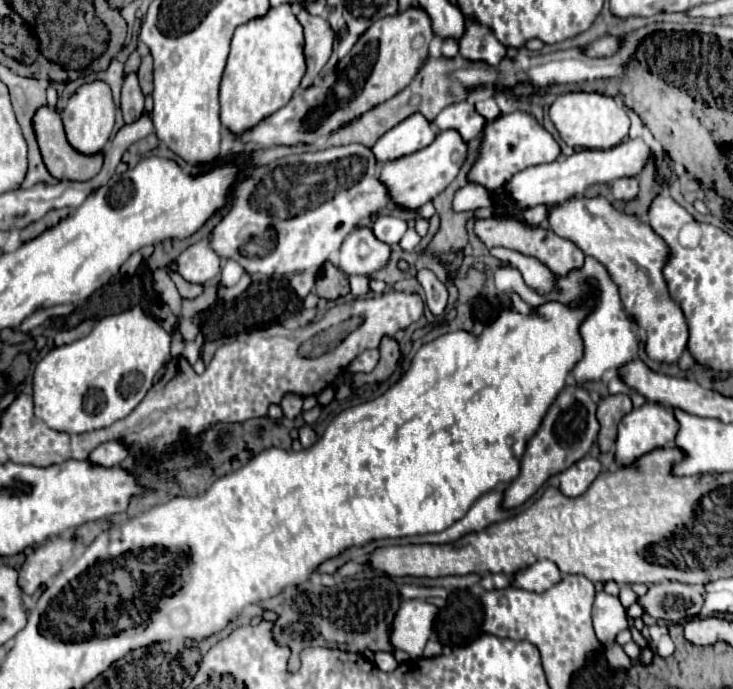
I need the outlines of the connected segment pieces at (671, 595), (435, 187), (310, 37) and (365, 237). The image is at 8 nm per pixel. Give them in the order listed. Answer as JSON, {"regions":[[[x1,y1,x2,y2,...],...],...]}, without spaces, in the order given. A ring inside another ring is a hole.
{"regions":[[[680,582,650,584,648,592,638,598,638,604,646,614,658,620,682,622,686,618,698,616,702,608,702,586]],[[440,130,430,146,404,158,396,158,396,162,386,162,382,166,380,178,390,188,390,194,394,198,392,204,416,210,418,206,436,198,456,178,466,158,468,158,468,144,460,138,460,134,456,134,456,130]],[[296,10,300,24,304,26,304,54,306,54,306,74,304,86,312,86,314,78,320,74,324,64,332,54,332,30,328,22,320,16,312,16,306,10]],[[360,226,342,242,340,248,340,270,344,274,370,276,380,270,390,256,390,246,380,242,370,226]]]}

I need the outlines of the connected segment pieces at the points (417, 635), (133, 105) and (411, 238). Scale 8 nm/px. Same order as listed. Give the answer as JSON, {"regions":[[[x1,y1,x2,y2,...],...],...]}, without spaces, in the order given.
{"regions":[[[402,600,388,640,396,650,404,650,410,658,420,658,426,640,432,634,432,624,438,608,426,600]],[[134,72,126,74,122,86,122,114,124,120,130,124,144,112,144,94,138,84,138,76]],[[408,230,408,232,404,234,404,238,400,240,400,246,402,246,406,252,412,252,418,244,420,244,420,236,418,236,416,230]]]}

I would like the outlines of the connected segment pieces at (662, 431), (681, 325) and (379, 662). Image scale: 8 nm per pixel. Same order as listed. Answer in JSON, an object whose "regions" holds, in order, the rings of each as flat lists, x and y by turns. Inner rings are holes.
{"regions":[[[646,402,640,408,634,408,630,414,626,414,622,418,622,422,618,424,618,440,616,440,616,460,624,466,632,464,638,456,654,450,654,448,662,448,668,442,672,442,676,438,676,432,680,428,680,422,676,420,676,416,672,412,666,410,666,406,658,404,658,402]],[[572,196,562,204,548,206,550,230,580,246,586,256,602,262,612,280,618,284,626,312,636,320,638,328,646,330,646,352,652,360,668,364,678,362,688,344,688,324,680,304,668,294,668,284,662,274,672,252,666,242,636,214,626,214,604,196]],[[374,652,374,662,384,672,392,672,398,666,398,662,394,660,392,652]]]}

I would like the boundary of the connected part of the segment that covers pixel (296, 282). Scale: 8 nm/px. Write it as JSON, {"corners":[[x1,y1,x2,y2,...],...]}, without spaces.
{"corners":[[302,272,302,274,294,274,292,276,292,280,290,280,290,286,294,288,294,292,300,296,300,298,304,298,306,294,310,294,312,292,312,288,314,288,314,274,306,274,306,272]]}

